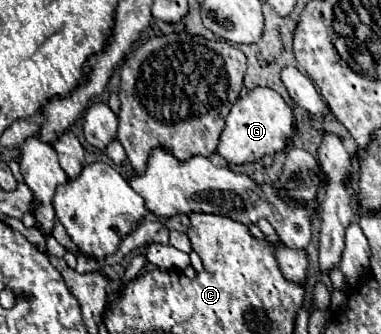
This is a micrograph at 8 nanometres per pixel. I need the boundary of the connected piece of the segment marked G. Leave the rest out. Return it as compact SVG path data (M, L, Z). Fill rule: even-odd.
M255 88L239 96L233 110L225 118L225 128L219 136L217 152L229 166L259 162L263 156L271 156L275 152L285 150L285 138L293 132L293 110L285 104L285 100L271 88Z

